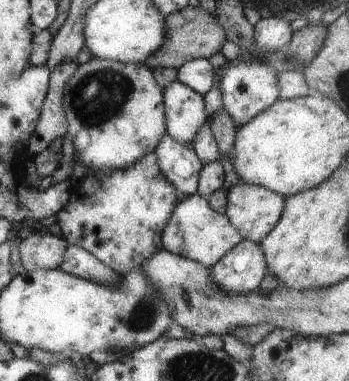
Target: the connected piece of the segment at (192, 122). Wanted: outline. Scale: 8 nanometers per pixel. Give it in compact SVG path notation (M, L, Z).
M177 79L163 88L165 130L178 143L193 144L207 113L203 95L196 93Z

